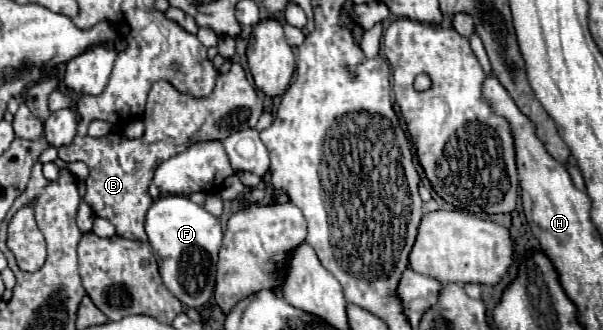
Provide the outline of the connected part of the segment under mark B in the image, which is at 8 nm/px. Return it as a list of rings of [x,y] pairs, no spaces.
[[[233,63],[227,75],[217,77],[213,93],[201,99],[179,93],[169,81],[157,81],[149,91],[147,109],[143,113],[143,137],[129,139],[123,137],[123,133],[109,133],[103,137],[77,135],[71,145],[59,149],[59,159],[65,163],[85,161],[89,167],[89,177],[85,181],[85,203],[97,217],[111,221],[119,237],[147,241],[143,223],[145,213],[153,203],[147,191],[153,171],[165,159],[183,153],[199,141],[223,141],[241,129],[255,127],[261,113],[263,105],[253,83],[247,81],[243,67],[239,63]]]

